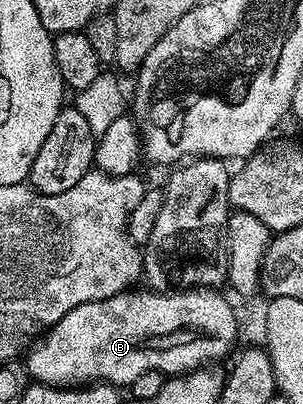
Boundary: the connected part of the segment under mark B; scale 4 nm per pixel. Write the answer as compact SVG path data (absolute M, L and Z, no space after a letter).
M142 287L139 293L134 292L117 293L108 299L84 303L80 307L68 311L68 315L64 315L64 319L57 321L51 329L46 330L29 346L25 357L27 356L26 369L34 376L31 378L39 385L56 385L59 387L82 387L87 383L109 383L115 387L128 387L139 375L144 375L144 371L160 371L167 375L185 375L194 369L209 366L211 363L218 363L221 357L228 356L227 358L229 358L231 356L230 348L233 347L234 340L238 337L238 317L234 314L233 307L218 294L220 292L217 288L189 287L183 288L181 291L153 292L149 288Z

